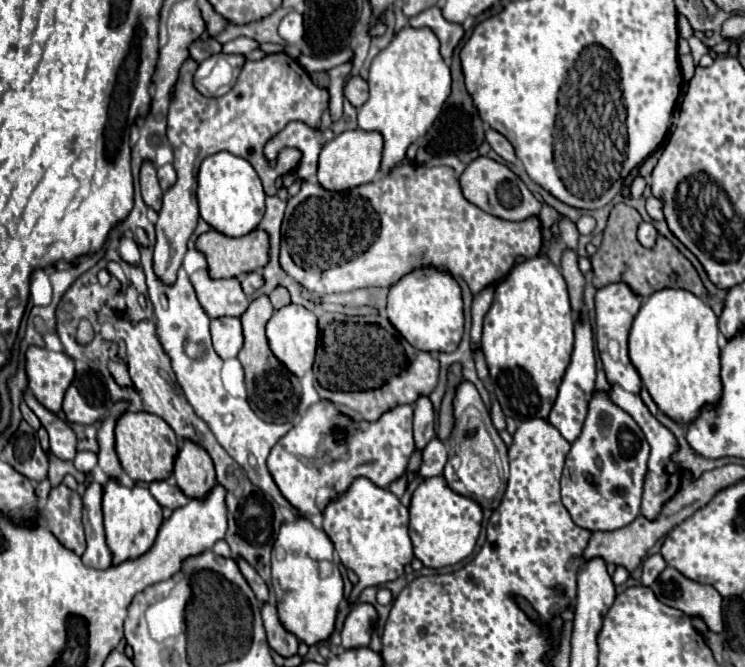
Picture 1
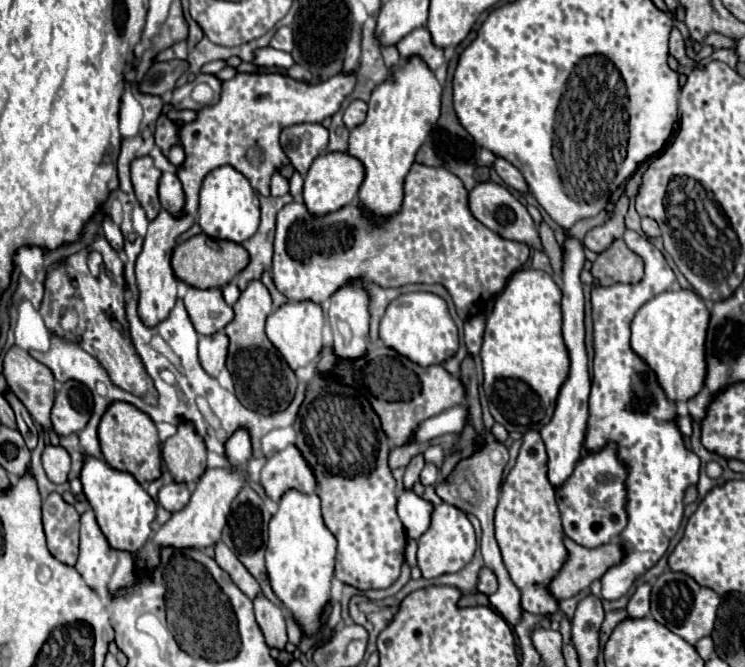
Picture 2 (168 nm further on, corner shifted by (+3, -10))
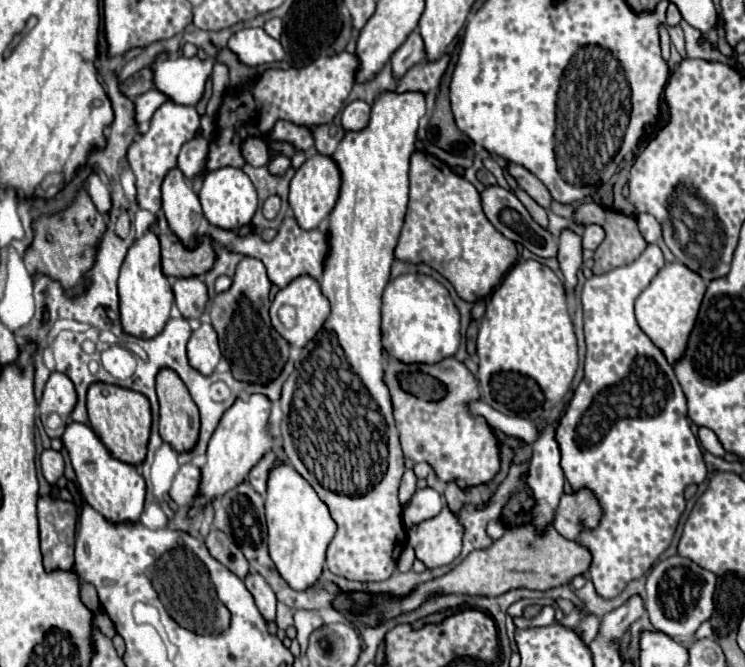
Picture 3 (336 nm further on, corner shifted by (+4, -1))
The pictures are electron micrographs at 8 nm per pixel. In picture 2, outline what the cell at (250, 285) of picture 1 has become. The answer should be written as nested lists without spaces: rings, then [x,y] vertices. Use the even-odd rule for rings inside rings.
[[[229,282],[223,290],[221,290],[221,294],[223,294],[223,300],[229,304],[229,306],[233,306],[235,302],[237,302],[237,298],[239,298],[239,288],[235,286],[235,282]]]

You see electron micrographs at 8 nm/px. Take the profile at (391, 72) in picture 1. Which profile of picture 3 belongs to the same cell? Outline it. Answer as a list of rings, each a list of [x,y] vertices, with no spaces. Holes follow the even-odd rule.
[[[384,91],[376,97],[376,101],[372,103],[372,111],[370,111],[370,121],[364,129],[360,131],[348,131],[344,135],[344,139],[340,141],[338,149],[334,151],[332,159],[338,163],[340,173],[342,173],[342,187],[340,187],[340,197],[336,207],[330,213],[330,221],[328,221],[328,237],[330,237],[330,251],[324,263],[324,275],[320,279],[322,285],[322,293],[324,297],[330,301],[330,317],[326,319],[324,327],[320,329],[320,333],[316,335],[316,339],[302,349],[302,355],[306,359],[304,365],[308,367],[298,367],[292,373],[292,379],[288,381],[288,385],[282,391],[280,397],[280,409],[282,409],[282,437],[284,437],[284,451],[286,457],[290,461],[290,465],[314,487],[314,491],[318,493],[318,497],[328,505],[332,519],[338,525],[338,531],[332,539],[332,543],[328,545],[328,553],[326,553],[326,565],[334,575],[340,575],[344,579],[350,581],[384,581],[388,579],[394,571],[396,571],[396,561],[402,553],[402,549],[406,547],[406,527],[402,523],[402,505],[398,501],[398,485],[400,485],[400,477],[404,473],[404,455],[400,451],[400,441],[398,441],[398,431],[392,419],[392,403],[388,399],[388,387],[384,387],[384,369],[382,369],[382,343],[380,343],[380,299],[384,293],[384,287],[388,283],[390,277],[390,265],[394,261],[394,247],[398,243],[398,235],[402,229],[402,221],[404,221],[404,213],[406,213],[406,205],[408,205],[408,165],[410,165],[410,155],[416,151],[416,131],[418,131],[418,121],[426,115],[426,95],[422,91],[404,91],[404,93],[396,93],[396,91]]]

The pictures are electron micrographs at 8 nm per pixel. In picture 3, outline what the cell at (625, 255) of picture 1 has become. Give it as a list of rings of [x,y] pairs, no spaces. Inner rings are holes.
[[[596,203],[580,205],[574,217],[588,217],[588,223],[598,223],[606,229],[606,239],[594,253],[592,271],[596,275],[608,273],[622,265],[630,265],[642,255],[648,245],[640,235],[634,217],[602,209]]]

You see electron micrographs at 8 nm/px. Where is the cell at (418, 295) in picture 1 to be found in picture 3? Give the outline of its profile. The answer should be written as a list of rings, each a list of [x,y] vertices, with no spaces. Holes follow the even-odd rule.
[[[400,275],[382,295],[382,345],[404,363],[438,363],[452,357],[460,345],[460,313],[450,293],[432,277]]]

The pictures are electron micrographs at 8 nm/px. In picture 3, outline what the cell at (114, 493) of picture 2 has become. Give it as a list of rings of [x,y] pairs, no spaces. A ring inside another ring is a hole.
[[[82,423],[68,425],[62,435],[62,441],[64,447],[68,449],[80,491],[88,501],[88,505],[94,507],[110,523],[136,523],[142,515],[146,497],[146,483],[144,477],[136,471],[136,467],[114,459],[88,425]]]

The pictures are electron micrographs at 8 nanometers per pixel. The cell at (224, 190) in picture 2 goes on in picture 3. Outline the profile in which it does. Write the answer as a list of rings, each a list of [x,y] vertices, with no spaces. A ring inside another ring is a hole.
[[[222,167],[222,169],[210,171],[202,181],[202,195],[198,193],[198,197],[200,197],[202,211],[208,223],[220,229],[228,229],[228,231],[238,231],[240,227],[248,225],[258,209],[256,189],[252,181],[242,169],[236,169],[236,167]]]

